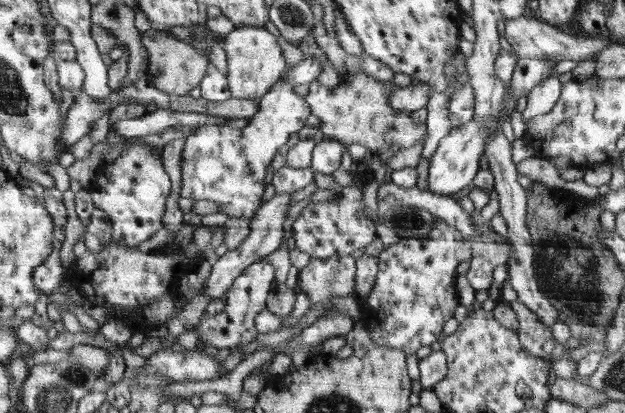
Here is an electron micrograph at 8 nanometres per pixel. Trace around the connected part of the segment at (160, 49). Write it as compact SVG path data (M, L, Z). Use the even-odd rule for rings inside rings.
M151 28L141 36L142 43L150 53L147 77L152 87L158 87L175 98L187 97L192 89L199 87L208 74L209 57L167 31L157 31Z

